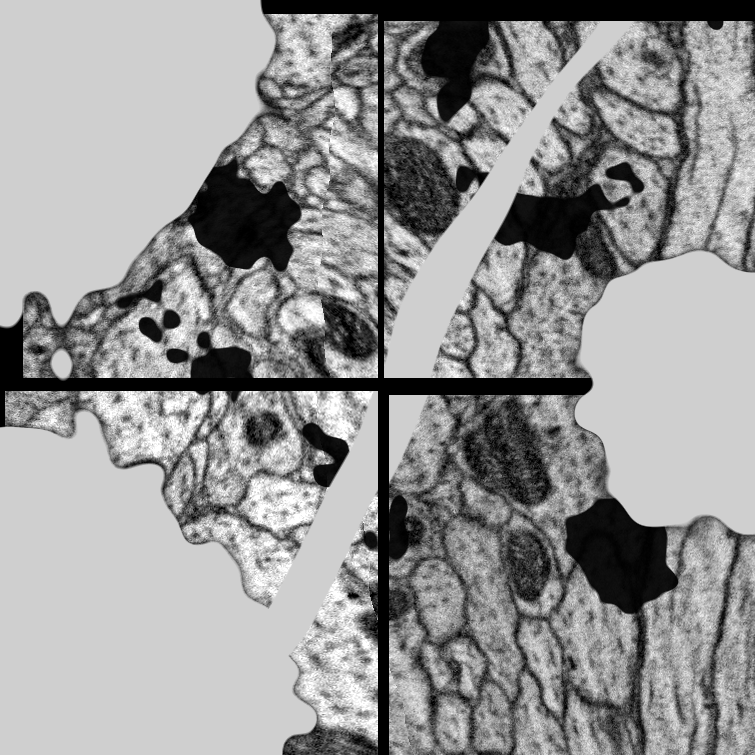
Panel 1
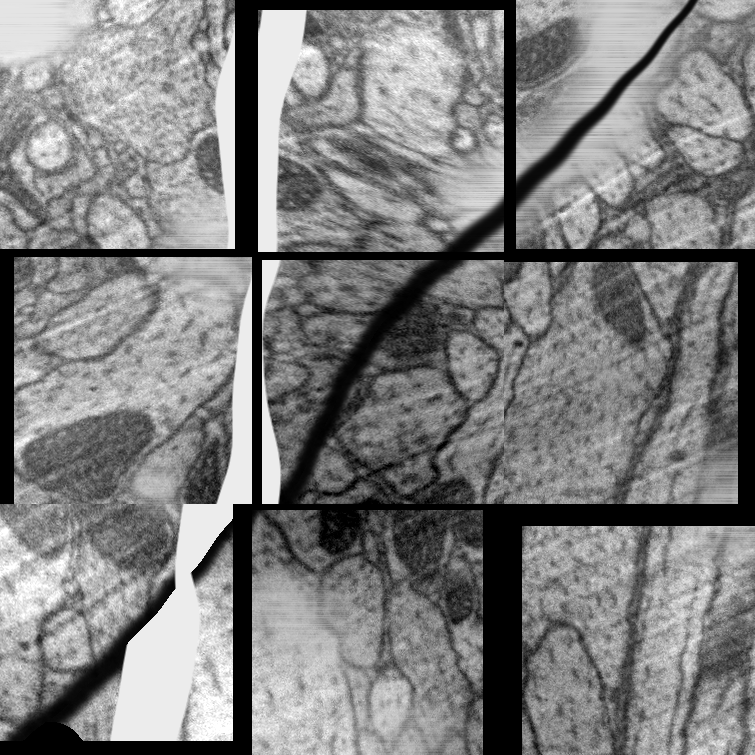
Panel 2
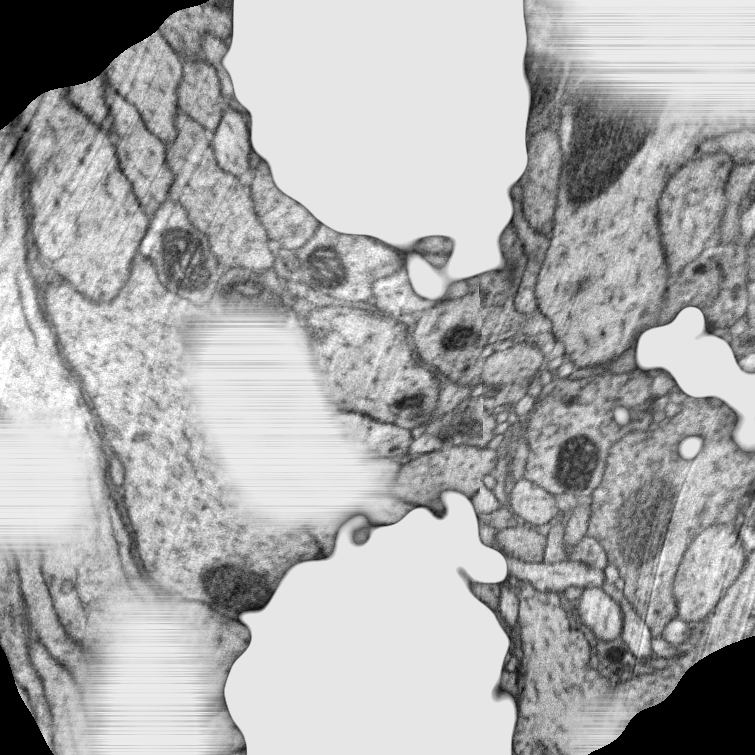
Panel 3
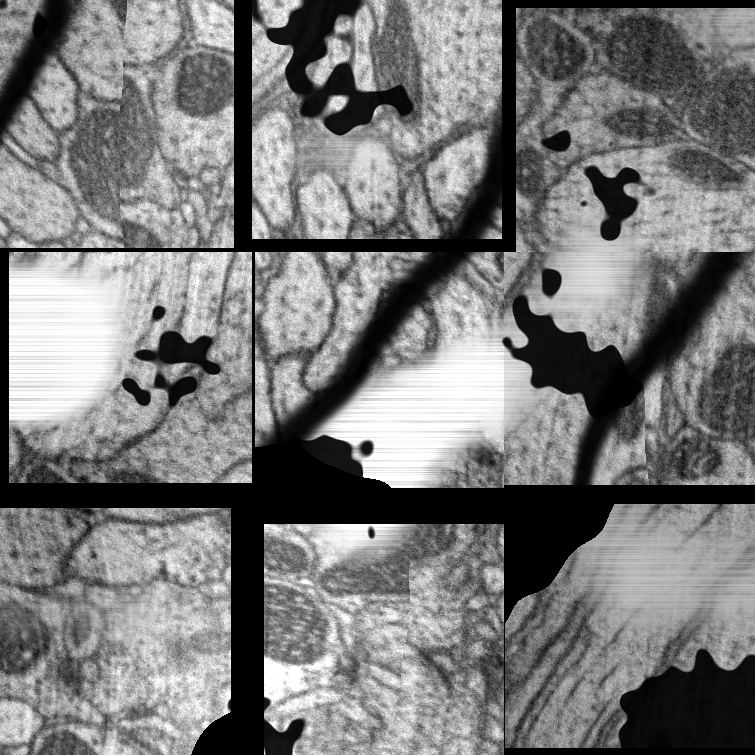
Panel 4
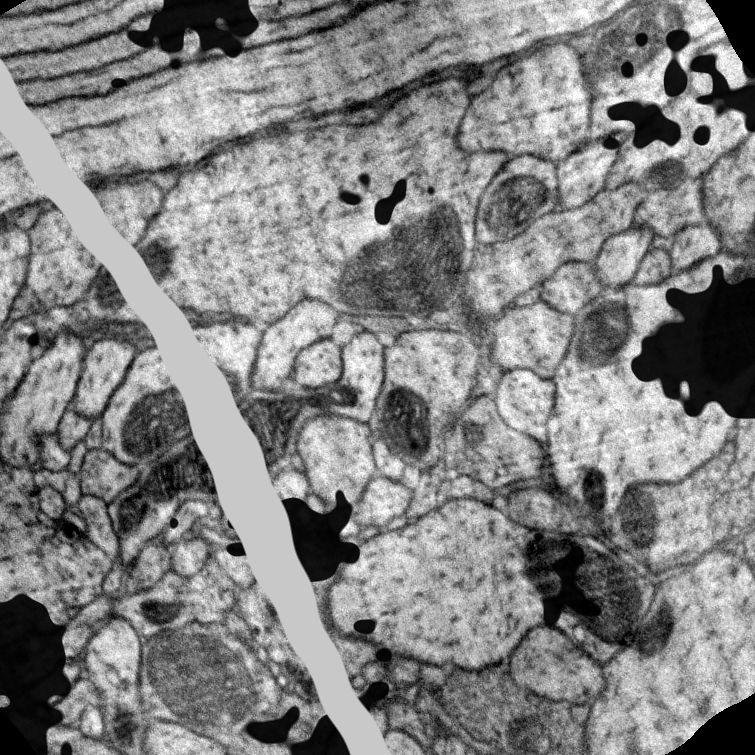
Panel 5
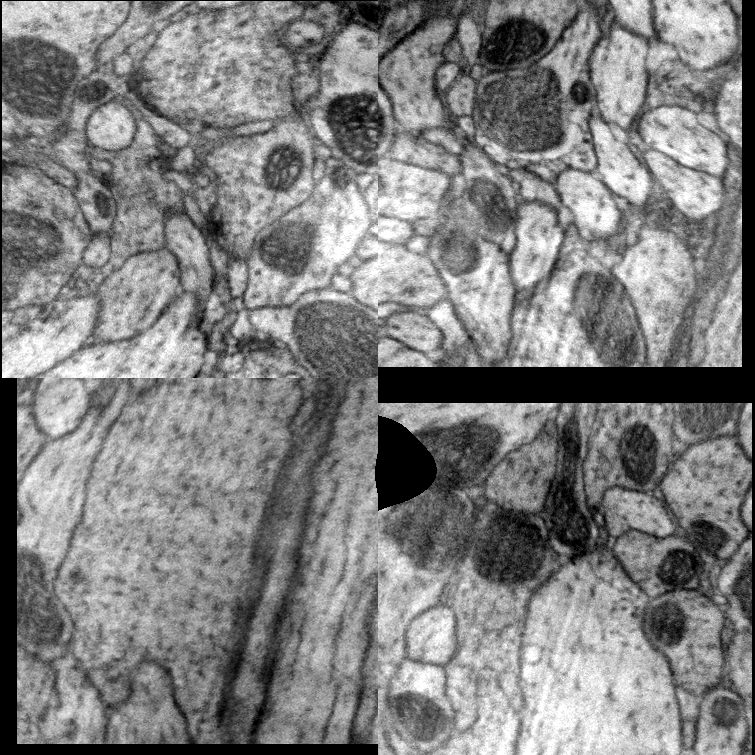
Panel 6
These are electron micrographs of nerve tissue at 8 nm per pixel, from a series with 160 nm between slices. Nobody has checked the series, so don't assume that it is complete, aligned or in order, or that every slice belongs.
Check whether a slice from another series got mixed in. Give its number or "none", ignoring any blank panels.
none

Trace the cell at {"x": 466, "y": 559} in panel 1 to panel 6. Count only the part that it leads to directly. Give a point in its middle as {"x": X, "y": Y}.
{"x": 22, "y": 686}

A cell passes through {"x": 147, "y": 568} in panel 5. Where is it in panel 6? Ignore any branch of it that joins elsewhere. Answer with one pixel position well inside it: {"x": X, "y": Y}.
{"x": 417, "y": 151}

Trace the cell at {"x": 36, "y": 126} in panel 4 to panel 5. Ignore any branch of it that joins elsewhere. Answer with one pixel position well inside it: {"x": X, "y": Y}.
{"x": 317, "y": 365}

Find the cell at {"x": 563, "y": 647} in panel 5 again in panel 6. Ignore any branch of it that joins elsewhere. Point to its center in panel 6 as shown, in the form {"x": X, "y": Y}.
{"x": 134, "y": 299}

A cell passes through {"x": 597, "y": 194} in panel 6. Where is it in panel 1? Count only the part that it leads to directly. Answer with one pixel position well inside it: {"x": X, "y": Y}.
{"x": 514, "y": 117}

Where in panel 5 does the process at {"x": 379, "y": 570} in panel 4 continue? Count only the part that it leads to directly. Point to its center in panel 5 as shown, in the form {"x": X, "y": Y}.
{"x": 187, "y": 555}

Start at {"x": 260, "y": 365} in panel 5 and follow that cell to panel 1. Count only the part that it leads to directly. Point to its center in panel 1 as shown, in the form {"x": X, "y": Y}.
{"x": 495, "y": 357}

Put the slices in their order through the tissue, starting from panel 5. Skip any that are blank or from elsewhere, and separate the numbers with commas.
5, 1, 3, 2, 6, 4

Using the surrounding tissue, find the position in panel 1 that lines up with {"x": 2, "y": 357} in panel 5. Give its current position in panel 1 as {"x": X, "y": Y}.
{"x": 536, "y": 66}

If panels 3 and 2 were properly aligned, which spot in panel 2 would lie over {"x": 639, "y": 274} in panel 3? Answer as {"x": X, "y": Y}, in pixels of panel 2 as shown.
{"x": 149, "y": 317}

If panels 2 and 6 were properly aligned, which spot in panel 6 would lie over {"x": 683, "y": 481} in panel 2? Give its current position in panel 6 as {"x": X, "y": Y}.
{"x": 330, "y": 480}

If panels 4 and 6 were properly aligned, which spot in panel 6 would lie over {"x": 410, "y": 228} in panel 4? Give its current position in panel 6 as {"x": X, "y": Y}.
{"x": 559, "y": 202}

